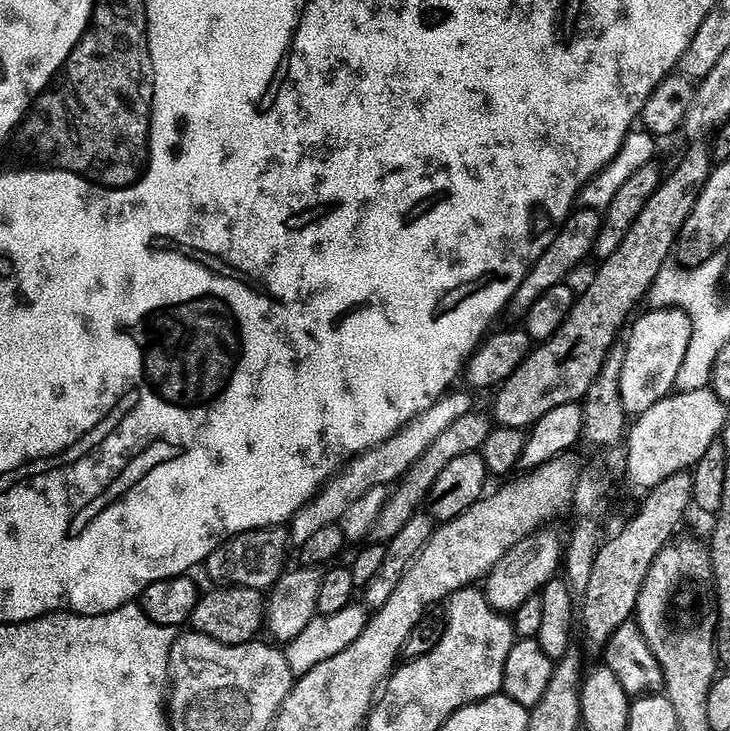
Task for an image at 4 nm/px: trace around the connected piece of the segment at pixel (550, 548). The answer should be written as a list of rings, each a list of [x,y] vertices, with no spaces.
[[[547,530],[535,536],[527,536],[514,546],[494,566],[486,577],[488,605],[501,614],[515,614],[532,596],[540,596],[551,580],[557,579],[562,568],[562,544],[559,544]]]

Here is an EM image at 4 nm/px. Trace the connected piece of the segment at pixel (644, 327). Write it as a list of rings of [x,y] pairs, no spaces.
[[[658,308],[639,316],[631,321],[628,345],[624,348],[624,361],[618,373],[622,406],[632,418],[646,414],[650,406],[658,406],[658,402],[673,395],[678,370],[682,370],[682,362],[686,362],[686,350],[692,337],[692,323],[679,309]]]

